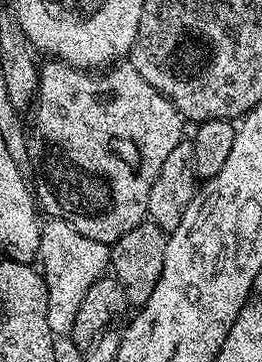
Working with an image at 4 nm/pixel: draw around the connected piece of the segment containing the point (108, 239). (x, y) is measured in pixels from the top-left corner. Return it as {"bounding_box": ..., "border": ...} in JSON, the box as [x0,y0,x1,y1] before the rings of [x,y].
{"bounding_box":[27,59,187,246],"border":[[[46,59],[37,74],[37,99],[31,115],[33,121],[27,124],[34,166],[31,188],[40,211],[54,220],[71,222],[79,234],[110,246],[147,219],[151,186],[155,186],[167,154],[179,146],[181,131],[187,127],[180,110],[128,62],[117,62],[104,70],[86,70],[73,68],[64,60]]]}

